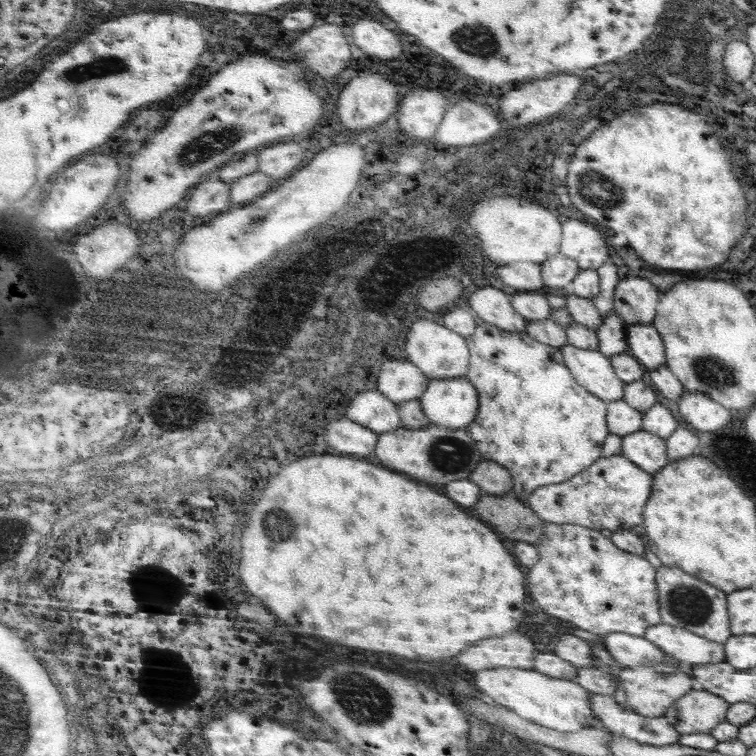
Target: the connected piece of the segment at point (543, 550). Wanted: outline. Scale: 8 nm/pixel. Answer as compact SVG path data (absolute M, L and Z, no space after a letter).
M545 524L543 538L535 544L535 548L539 550L539 562L529 570L529 590L531 600L541 606L545 614L571 622L573 626L597 634L599 638L609 632L623 632L641 638L649 626L661 624L655 568L651 568L643 556L623 552L597 530L589 530L577 524Z

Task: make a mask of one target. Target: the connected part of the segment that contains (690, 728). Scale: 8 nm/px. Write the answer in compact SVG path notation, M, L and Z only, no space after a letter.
M691 690L675 700L663 714L665 722L679 734L709 734L719 722L725 722L729 704L705 690Z

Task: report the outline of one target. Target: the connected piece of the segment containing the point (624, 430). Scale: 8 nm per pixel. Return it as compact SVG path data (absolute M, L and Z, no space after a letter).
M623 400L617 402L607 402L607 414L605 414L607 430L609 434L623 438L631 432L641 430L641 414L629 408Z

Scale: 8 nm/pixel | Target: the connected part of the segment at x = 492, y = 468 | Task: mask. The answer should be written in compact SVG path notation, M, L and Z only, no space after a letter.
M483 460L469 480L479 484L481 492L487 492L491 496L503 496L515 488L511 472L493 460Z

